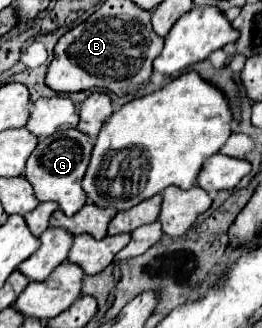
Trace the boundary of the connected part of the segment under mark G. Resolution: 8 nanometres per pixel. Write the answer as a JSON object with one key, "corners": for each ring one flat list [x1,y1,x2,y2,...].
{"corners":[[77,128,57,132,49,138,41,138,37,148,31,152,25,172,23,172,27,182,33,186,35,198,39,202,49,202,49,200,57,202,59,210,63,210,67,216,73,216,75,212,79,212,87,200,83,188,81,188,81,180,87,170,91,150,93,150,91,138,85,136,83,132,79,132]]}

